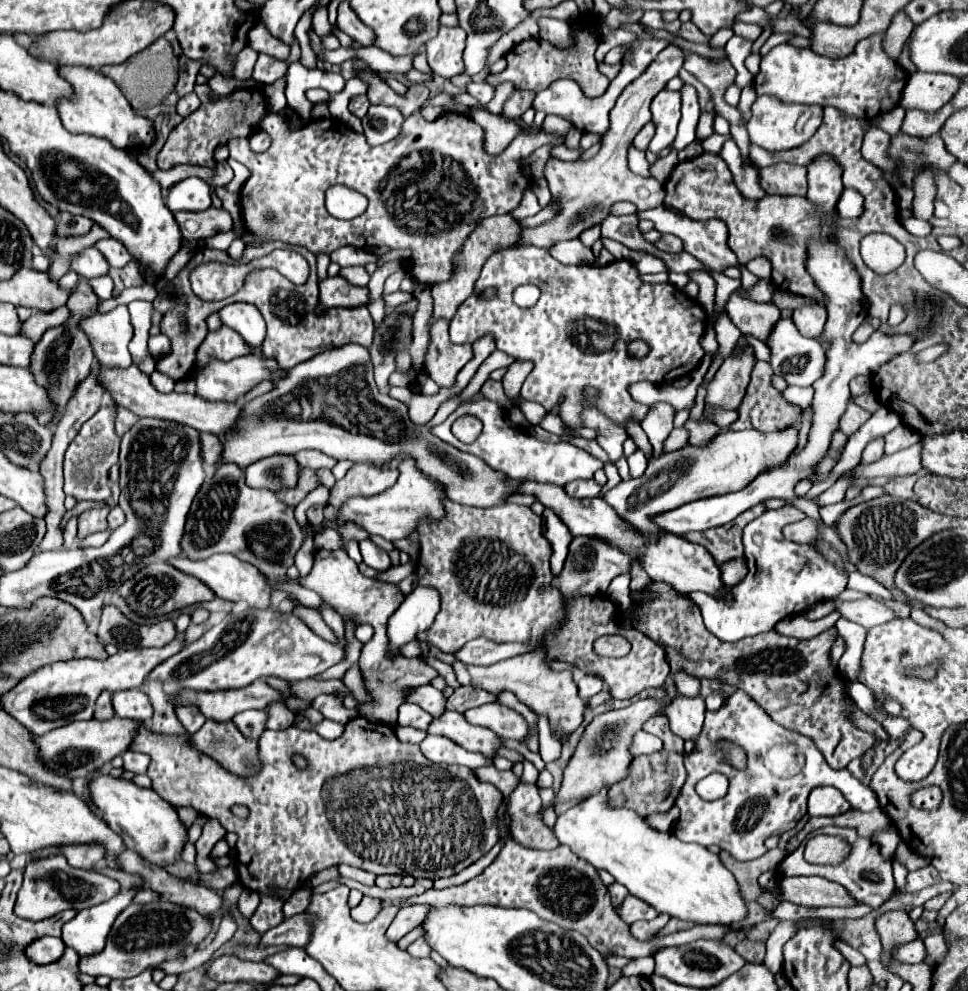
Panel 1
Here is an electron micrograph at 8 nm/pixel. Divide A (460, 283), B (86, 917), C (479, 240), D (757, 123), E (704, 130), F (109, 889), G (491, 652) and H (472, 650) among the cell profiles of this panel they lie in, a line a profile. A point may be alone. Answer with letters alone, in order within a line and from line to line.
A C
B
D
E
F
G H

